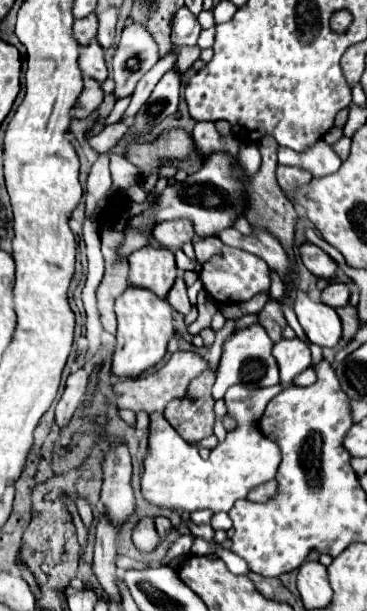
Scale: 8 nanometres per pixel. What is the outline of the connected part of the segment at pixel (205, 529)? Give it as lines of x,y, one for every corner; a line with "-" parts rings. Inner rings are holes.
185,518
185,524
187,524
187,528
191,530
193,536
199,536
199,538
205,538
205,540
213,542
213,528
211,528
211,524
195,524
189,518

